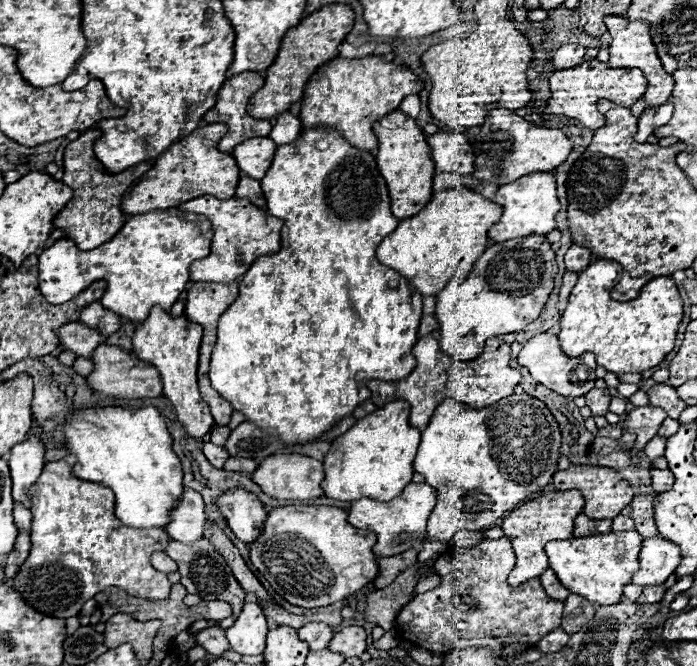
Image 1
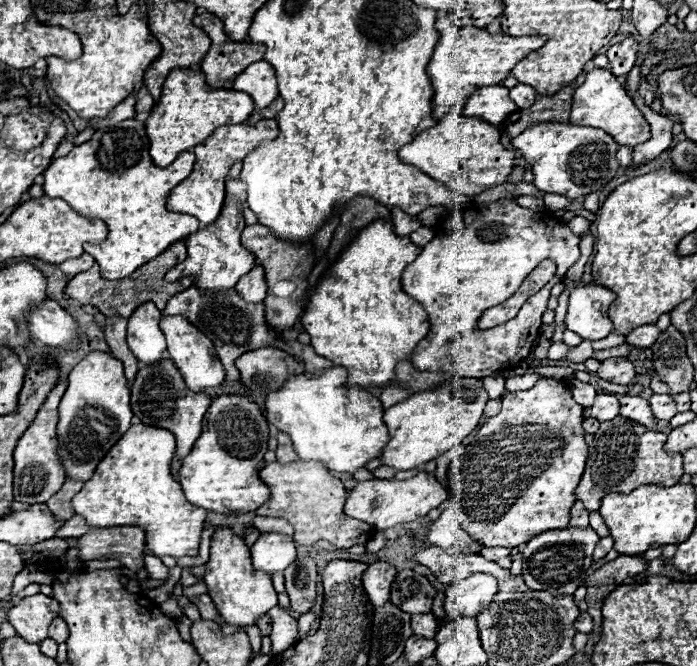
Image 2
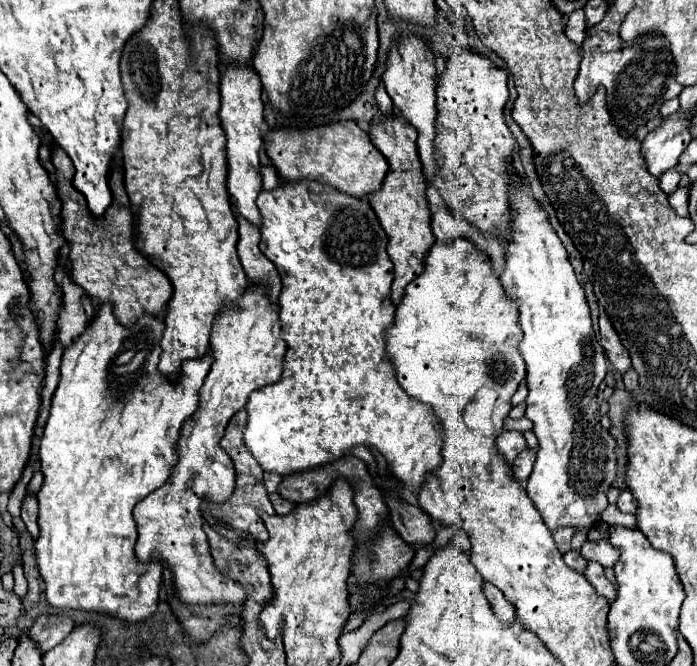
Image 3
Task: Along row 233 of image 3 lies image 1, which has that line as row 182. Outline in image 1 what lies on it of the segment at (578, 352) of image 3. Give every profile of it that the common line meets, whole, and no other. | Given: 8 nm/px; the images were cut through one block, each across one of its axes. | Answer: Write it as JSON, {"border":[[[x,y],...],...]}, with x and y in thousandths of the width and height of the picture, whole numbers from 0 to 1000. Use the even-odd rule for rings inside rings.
{"border":[[[766,258],[717,279],[717,285],[709,294],[709,303],[723,312],[723,321],[717,333],[700,345],[700,357],[706,363],[726,363],[735,357],[752,357],[763,351],[780,354],[798,342],[795,324],[803,315],[803,303],[798,297],[798,270],[786,258]]]}

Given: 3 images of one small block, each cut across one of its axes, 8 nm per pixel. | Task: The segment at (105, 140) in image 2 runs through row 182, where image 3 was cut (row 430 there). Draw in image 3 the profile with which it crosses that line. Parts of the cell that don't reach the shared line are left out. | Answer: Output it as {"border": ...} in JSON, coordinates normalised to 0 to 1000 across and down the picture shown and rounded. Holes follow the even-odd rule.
{"border":[[[146,456],[135,474],[132,483],[123,486],[121,498],[103,511],[98,520],[92,520],[92,532],[89,532],[89,550],[86,550],[86,571],[83,571],[83,583],[75,595],[75,613],[72,613],[72,628],[66,634],[60,661],[57,661],[57,706],[63,712],[63,727],[55,739],[55,757],[57,757],[57,769],[55,769],[55,787],[57,787],[57,808],[52,811],[52,838],[55,838],[55,856],[57,865],[66,877],[66,898],[77,913],[100,913],[100,916],[135,916],[135,919],[155,919],[169,925],[178,934],[201,934],[209,931],[212,925],[218,925],[224,919],[227,910],[227,886],[230,886],[230,874],[232,874],[232,850],[227,841],[215,841],[215,844],[201,844],[192,820],[195,820],[195,784],[189,778],[189,766],[192,760],[212,745],[215,739],[221,739],[227,733],[227,727],[232,727],[241,715],[247,700],[255,694],[253,685],[253,661],[255,661],[255,649],[261,634],[275,625],[284,613],[284,586],[293,577],[293,568],[301,556],[304,547],[304,532],[296,529],[290,538],[284,541],[264,541],[258,550],[258,565],[253,574],[241,571],[230,556],[227,556],[227,535],[230,535],[230,514],[232,511],[232,498],[235,498],[235,477],[232,474],[221,474],[221,471],[207,471],[195,486],[189,489],[175,489],[169,486],[169,480],[161,471],[161,459],[158,456]]]}

